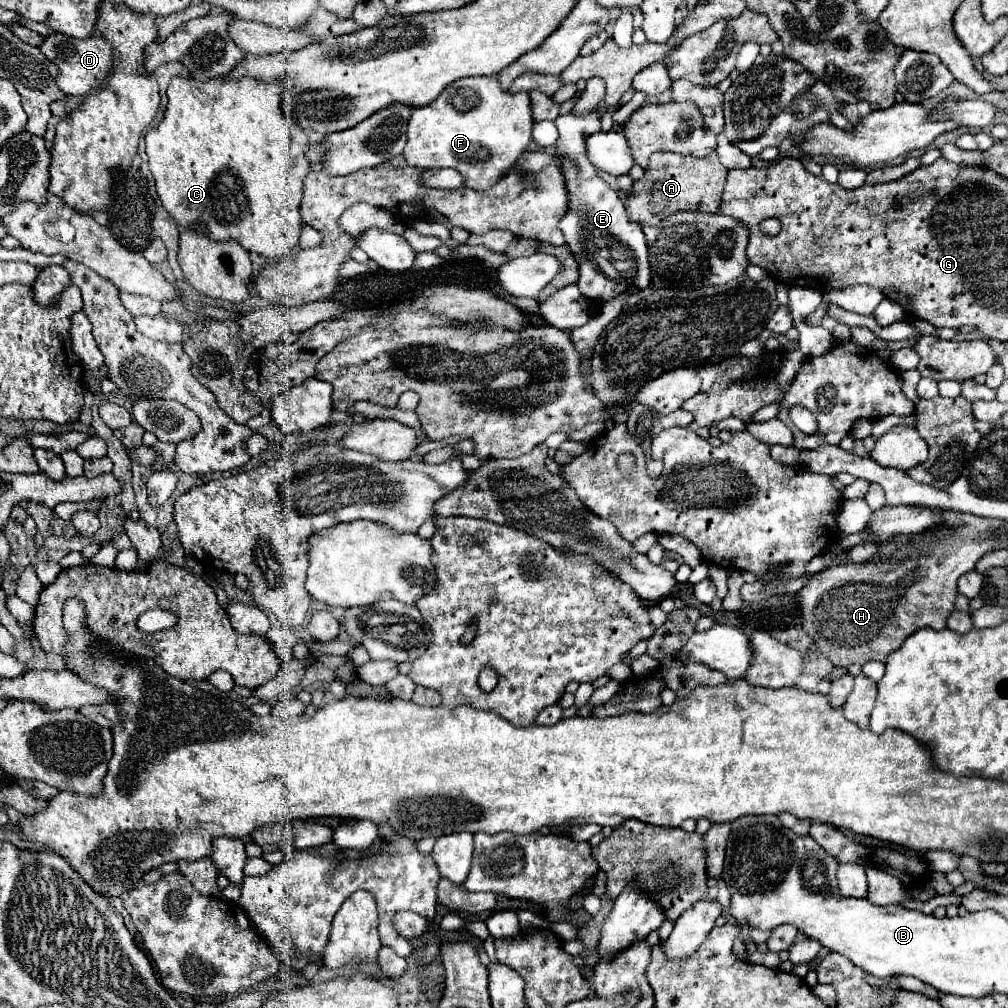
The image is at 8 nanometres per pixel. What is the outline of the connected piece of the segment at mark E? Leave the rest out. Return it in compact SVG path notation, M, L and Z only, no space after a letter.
M565 114L555 120L555 126L559 130L555 158L561 164L569 196L567 214L561 218L559 230L563 232L565 244L569 246L571 254L579 264L581 276L577 286L581 294L597 302L607 302L631 286L637 286L639 290L649 288L651 270L643 230L639 224L627 218L619 194L601 176L597 176L597 168L591 166L587 158L585 140L587 136L591 136L591 132L599 132L599 118L595 114Z

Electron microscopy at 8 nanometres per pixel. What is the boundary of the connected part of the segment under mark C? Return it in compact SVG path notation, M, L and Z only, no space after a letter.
M219 76L219 78L213 78L213 80L207 80L207 82L201 82L201 80L193 80L193 78L173 78L173 80L171 80L171 84L169 84L169 88L167 88L167 98L169 98L169 104L167 104L167 110L165 110L165 118L163 118L163 120L161 120L161 122L160 122L160 123L159 123L159 125L158 125L158 126L157 126L157 128L149 128L149 127L150 127L150 126L151 126L151 124L149 124L149 126L147 126L147 128L145 128L145 130L143 130L143 134L145 134L145 135L143 135L143 134L141 134L141 138L139 138L139 143L140 143L140 141L141 141L141 142L144 142L144 144L145 144L145 152L147 152L147 156L149 156L149 170L151 170L151 174L153 174L153 178L155 178L155 186L157 186L157 196L159 196L159 198L161 198L161 202L163 202L163 208L165 208L165 210L167 210L167 212L169 212L169 214L171 214L171 218L173 218L173 220L175 220L175 224L177 224L177 228L197 228L197 226L205 226L205 234L207 234L207 236L209 236L209 238L213 238L213 240L215 240L215 242L227 242L227 240L235 240L235 242L239 242L239 244L241 244L241 246L243 246L243 248L245 248L245 250L247 250L247 252L257 252L257 254L259 254L259 256L263 256L263 258L269 258L269 260L273 260L273 258L285 258L285 256L287 256L287 254L291 254L291 252L293 252L293 250L295 250L295 248L297 248L297 246L299 246L299 236L301 236L301 226L303 226L303 220L301 220L301 214L299 214L299 206L301 206L301 198L303 198L303 186L305 186L305 176L307 176L307 174L309 174L309 170L311 170L311 164L309 164L309 160L307 160L307 156L305 156L305 150L307 150L307 146L309 146L309 140L307 140L307 136L305 136L305 132L303 132L303 130L301 130L301 128L299 128L299 126L297 126L297 124L295 124L295 122L289 122L289 120L287 120L287 116L285 116L285 114L283 114L283 108L281 108L281 82L271 82L271 84L265 84L265 82L255 82L255 80L251 80L251 78L241 78L241 80L223 80L223 76Z

